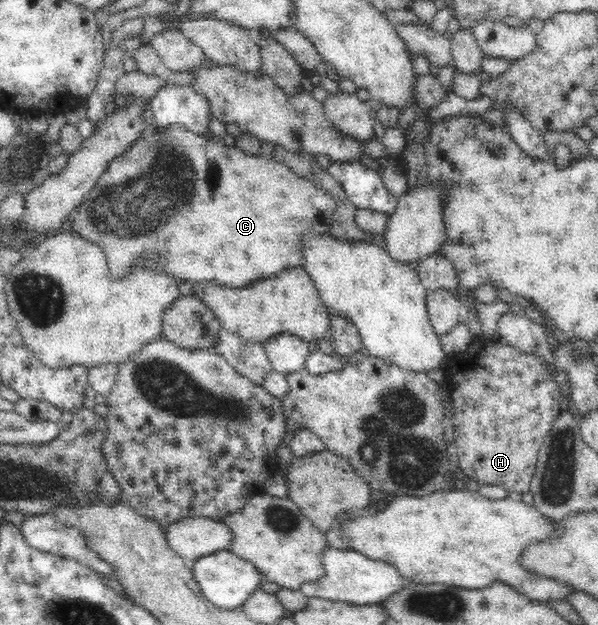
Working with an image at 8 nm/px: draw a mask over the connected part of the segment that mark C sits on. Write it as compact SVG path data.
M172 125L170 128L164 129L163 132L149 131L145 136L140 137L126 153L122 153L118 158L114 158L114 161L108 166L108 170L104 170L103 176L90 189L88 196L83 199L82 204L75 208L75 212L70 217L70 220L74 232L78 232L84 240L95 243L96 246L99 246L104 251L108 272L112 273L114 278L121 278L122 275L128 274L128 270L141 257L155 254L158 258L164 256L158 262L150 264L155 270L160 271L160 273L168 273L172 278L180 281L192 283L210 281L220 286L239 289L243 286L251 285L254 281L278 276L278 274L284 272L286 269L302 267L304 264L302 238L306 236L329 235L331 226L334 225L334 214L336 212L335 201L331 194L316 186L312 181L296 175L288 166L269 160L269 158L262 155L250 156L236 146L229 148L224 145L222 140L210 135L199 135L184 129L180 125Z

